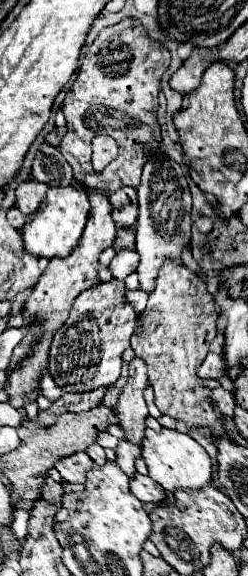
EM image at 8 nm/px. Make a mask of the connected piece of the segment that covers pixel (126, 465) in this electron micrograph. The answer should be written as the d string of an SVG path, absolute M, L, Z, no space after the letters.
M118 440L118 446L116 446L116 464L132 478L134 476L134 460L140 456L140 448L134 446L134 444L128 444L122 440Z

